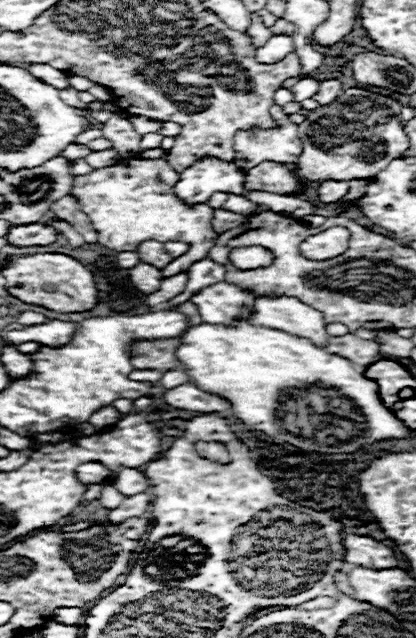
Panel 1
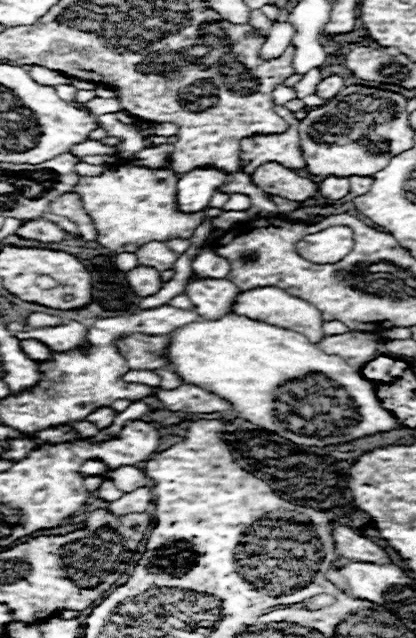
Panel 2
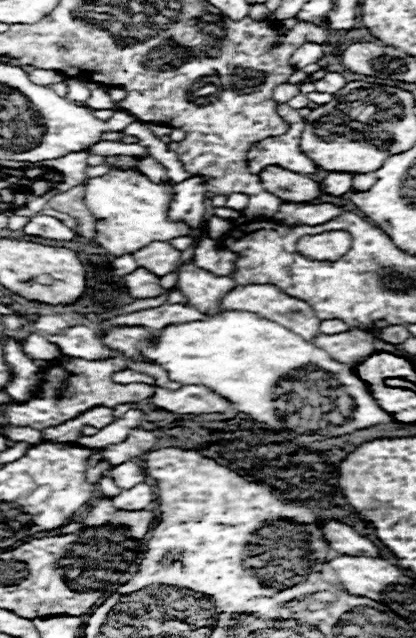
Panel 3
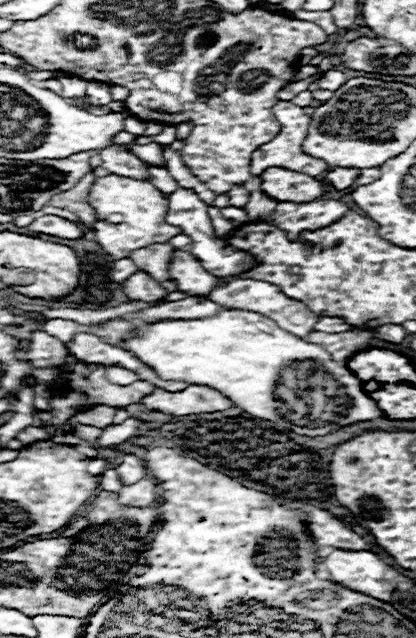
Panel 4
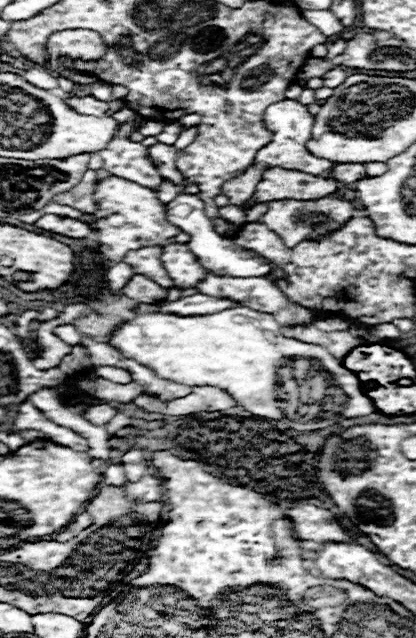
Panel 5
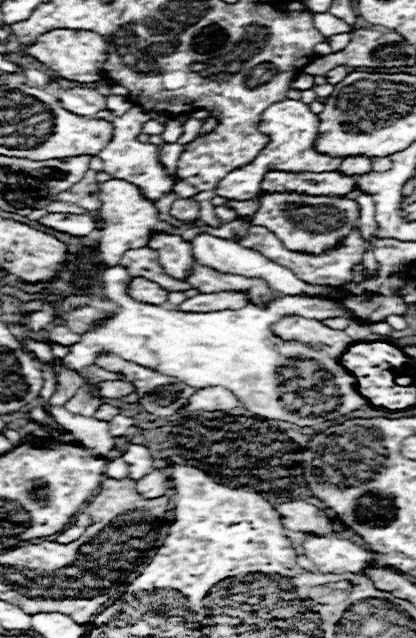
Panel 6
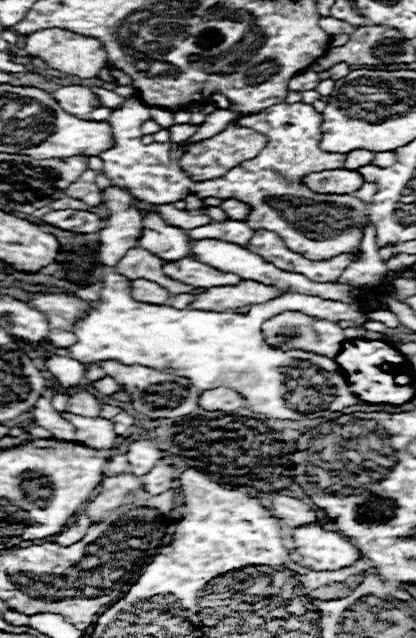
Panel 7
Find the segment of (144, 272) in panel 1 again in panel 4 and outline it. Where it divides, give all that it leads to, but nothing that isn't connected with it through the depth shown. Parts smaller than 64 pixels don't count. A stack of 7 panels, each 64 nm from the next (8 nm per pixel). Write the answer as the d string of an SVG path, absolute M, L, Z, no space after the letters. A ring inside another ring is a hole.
M136 272L132 274L124 284L124 294L130 300L142 300L142 302L158 302L162 300L168 292L150 276L146 276L144 272Z

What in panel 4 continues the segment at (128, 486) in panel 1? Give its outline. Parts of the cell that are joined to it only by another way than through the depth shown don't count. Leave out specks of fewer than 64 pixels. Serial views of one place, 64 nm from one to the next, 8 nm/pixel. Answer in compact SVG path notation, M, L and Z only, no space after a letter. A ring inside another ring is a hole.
M126 454L122 464L116 470L118 470L118 474L120 474L124 484L134 484L134 482L138 482L140 478L146 476L144 462L138 456L134 456L134 454Z

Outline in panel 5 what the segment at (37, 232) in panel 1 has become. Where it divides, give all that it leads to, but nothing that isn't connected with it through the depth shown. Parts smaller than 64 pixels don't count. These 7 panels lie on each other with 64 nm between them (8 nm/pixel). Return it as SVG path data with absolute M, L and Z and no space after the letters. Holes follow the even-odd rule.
M46 214L40 220L34 222L38 228L42 230L50 230L56 234L64 234L70 238L86 238L90 234L90 224L76 220L76 218L66 218L66 216L58 216L58 214Z

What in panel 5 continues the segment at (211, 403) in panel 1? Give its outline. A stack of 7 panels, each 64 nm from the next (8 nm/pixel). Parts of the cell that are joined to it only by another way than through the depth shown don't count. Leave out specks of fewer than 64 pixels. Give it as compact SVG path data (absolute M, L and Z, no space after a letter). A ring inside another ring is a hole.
M194 386L192 394L178 398L168 404L160 404L156 400L150 400L148 396L140 394L132 400L132 404L148 410L148 412L162 412L170 416L184 416L184 414L194 414L194 412L218 412L218 410L228 410L236 406L236 400L214 386Z

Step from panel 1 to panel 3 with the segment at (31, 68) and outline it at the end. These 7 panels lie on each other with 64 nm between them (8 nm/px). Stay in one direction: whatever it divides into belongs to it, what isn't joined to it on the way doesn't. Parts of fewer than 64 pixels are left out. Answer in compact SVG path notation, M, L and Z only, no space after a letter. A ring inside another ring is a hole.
M34 69L29 73L29 79L38 85L49 85L64 80L64 76L53 70Z

